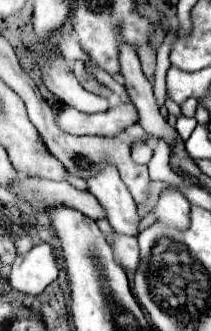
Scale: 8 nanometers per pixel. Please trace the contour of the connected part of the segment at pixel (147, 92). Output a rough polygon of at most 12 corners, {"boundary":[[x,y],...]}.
{"boundary":[[133,47],[119,61],[141,127],[175,155],[177,131],[163,117]]}

